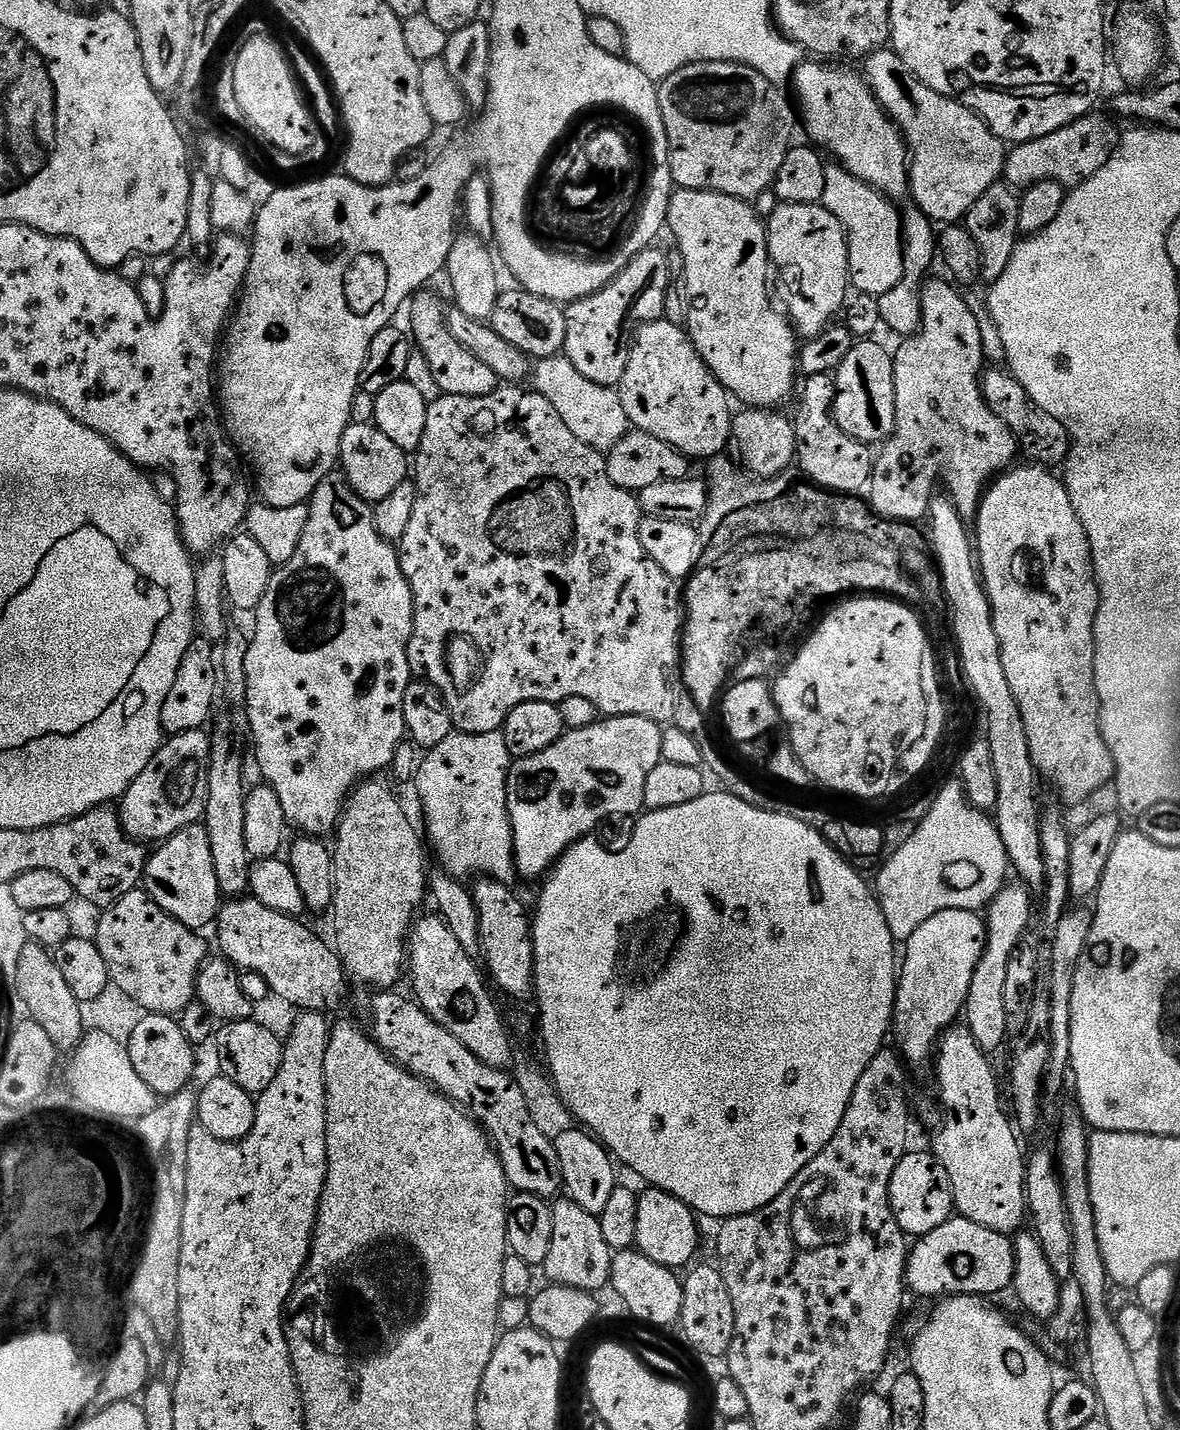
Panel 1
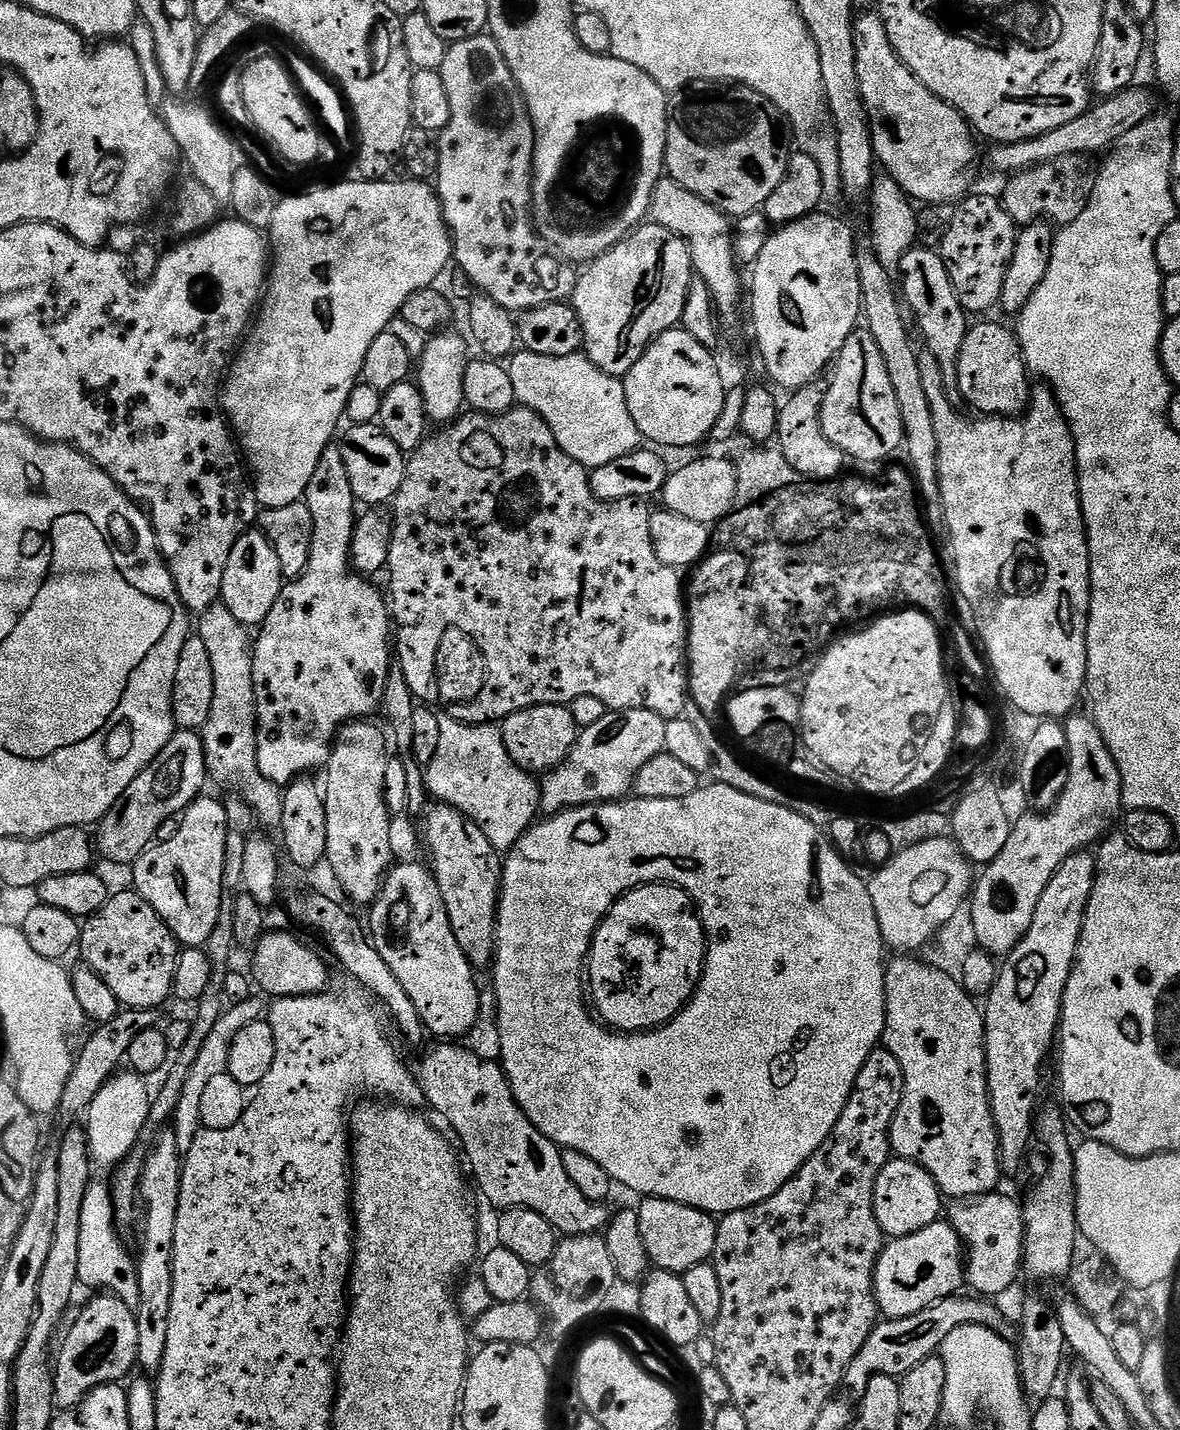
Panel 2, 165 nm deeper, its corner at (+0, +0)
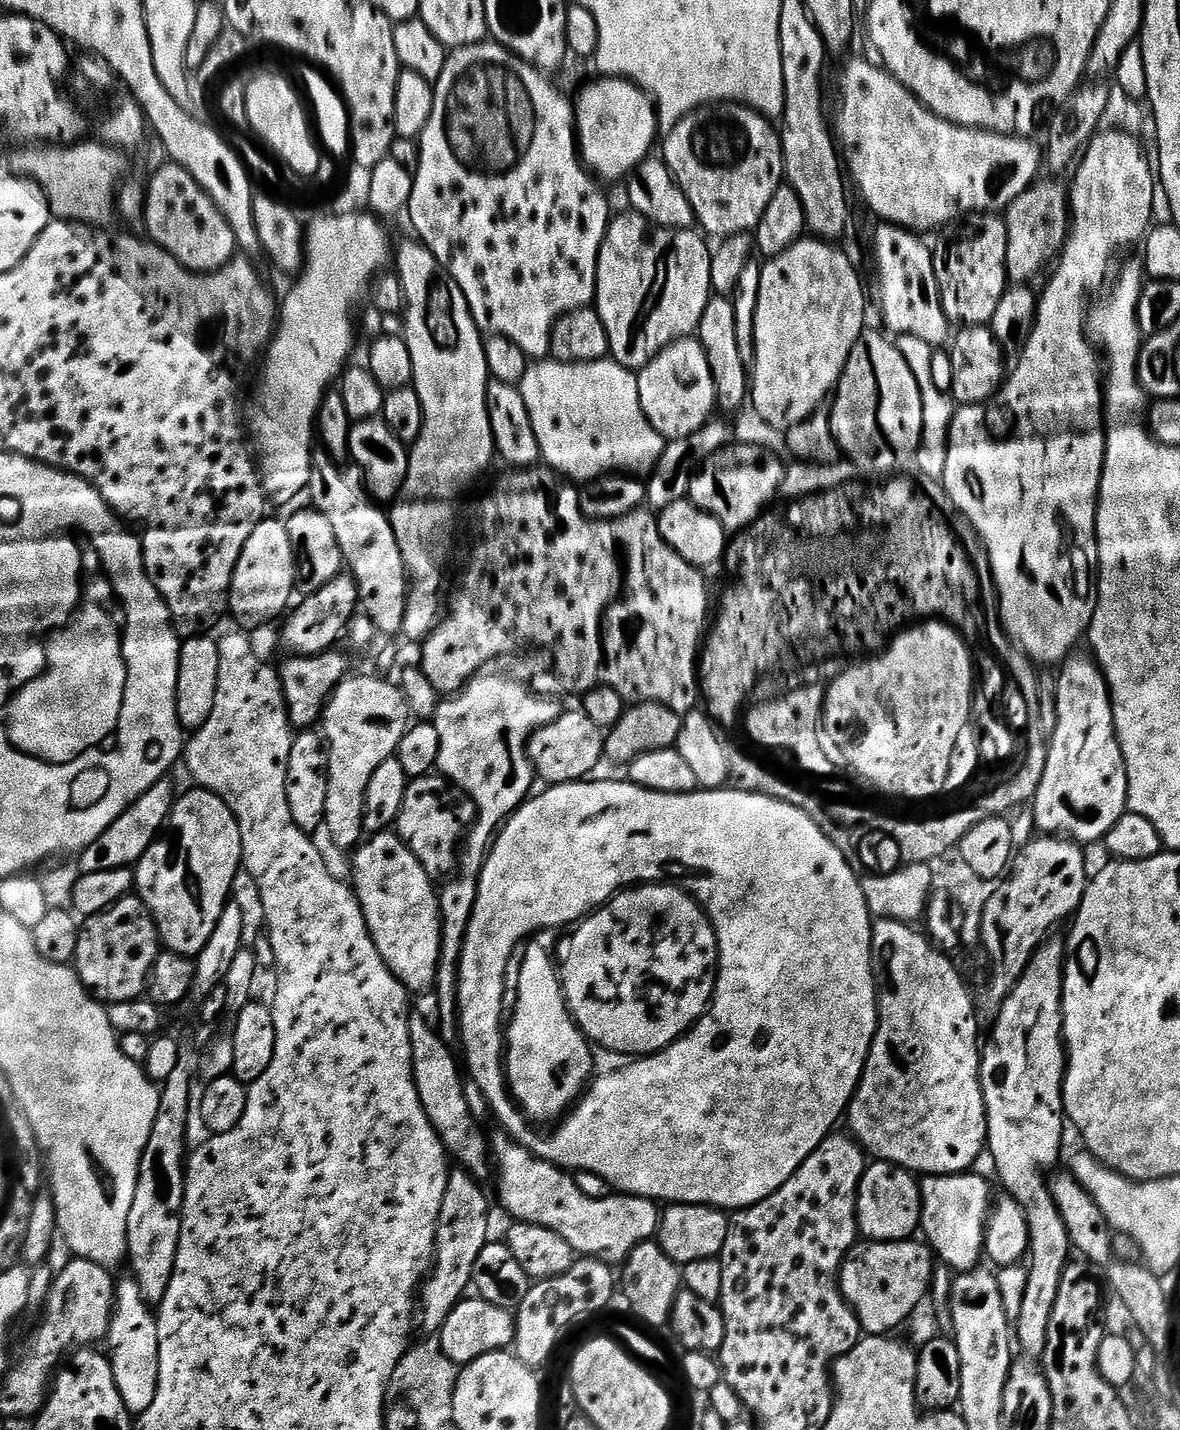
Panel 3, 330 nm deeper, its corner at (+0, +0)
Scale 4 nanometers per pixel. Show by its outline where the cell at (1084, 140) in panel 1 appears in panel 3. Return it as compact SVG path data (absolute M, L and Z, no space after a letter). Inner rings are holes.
M1041 179L1039 182L1026 189L1014 202L1009 204L1003 213L1002 219L1008 228L1008 245L1006 246L1006 270L1008 279L1013 285L1024 286L1029 282L1031 276L1036 276L1048 263L1059 257L1064 241L1067 240L1070 231L1070 196L1060 184L1055 184L1052 180Z

